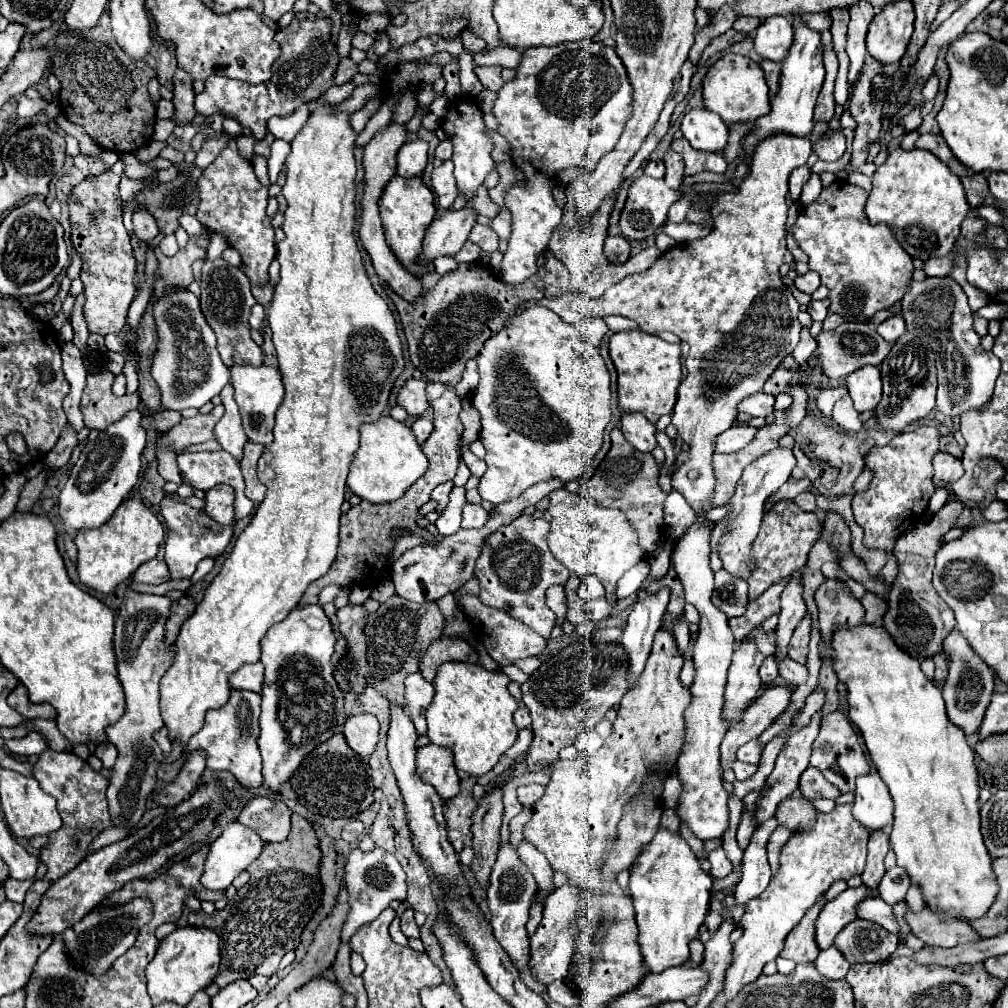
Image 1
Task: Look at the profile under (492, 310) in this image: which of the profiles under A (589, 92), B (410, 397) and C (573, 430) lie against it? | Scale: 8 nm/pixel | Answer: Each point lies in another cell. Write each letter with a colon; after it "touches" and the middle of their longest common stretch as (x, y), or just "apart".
A: touches (514, 285)
B: touches (423, 378)
C: touches (489, 339)

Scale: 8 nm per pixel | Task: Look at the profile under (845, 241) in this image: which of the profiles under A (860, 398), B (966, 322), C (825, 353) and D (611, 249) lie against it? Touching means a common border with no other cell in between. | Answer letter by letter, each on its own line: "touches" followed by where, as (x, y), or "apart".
A: apart
B: touches (904, 292)
C: touches (857, 321)
D: apart

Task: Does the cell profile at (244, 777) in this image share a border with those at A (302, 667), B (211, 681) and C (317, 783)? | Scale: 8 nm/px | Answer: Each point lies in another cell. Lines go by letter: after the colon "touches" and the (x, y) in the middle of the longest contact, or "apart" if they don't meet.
A: touches (257, 737)
B: touches (204, 720)
C: apart

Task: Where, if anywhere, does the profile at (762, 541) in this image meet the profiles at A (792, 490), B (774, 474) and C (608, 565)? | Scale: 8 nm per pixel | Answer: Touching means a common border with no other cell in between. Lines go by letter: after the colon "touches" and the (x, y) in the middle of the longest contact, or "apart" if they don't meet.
A: touches (777, 503)
B: touches (751, 547)
C: apart

